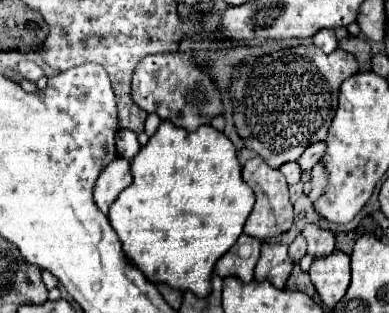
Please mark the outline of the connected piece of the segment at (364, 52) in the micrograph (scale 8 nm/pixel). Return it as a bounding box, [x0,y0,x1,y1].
[338,35,372,71]

